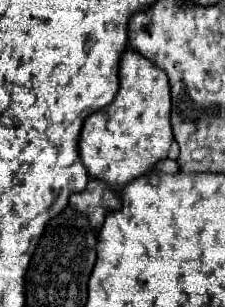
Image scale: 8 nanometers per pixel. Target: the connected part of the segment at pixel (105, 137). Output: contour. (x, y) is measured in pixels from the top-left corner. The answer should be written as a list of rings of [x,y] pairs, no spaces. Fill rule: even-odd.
[[[127,47],[119,63],[119,91],[115,101],[89,115],[83,123],[79,153],[89,175],[119,189],[153,169],[157,161],[167,157],[173,143],[169,111],[171,87],[167,73]]]

